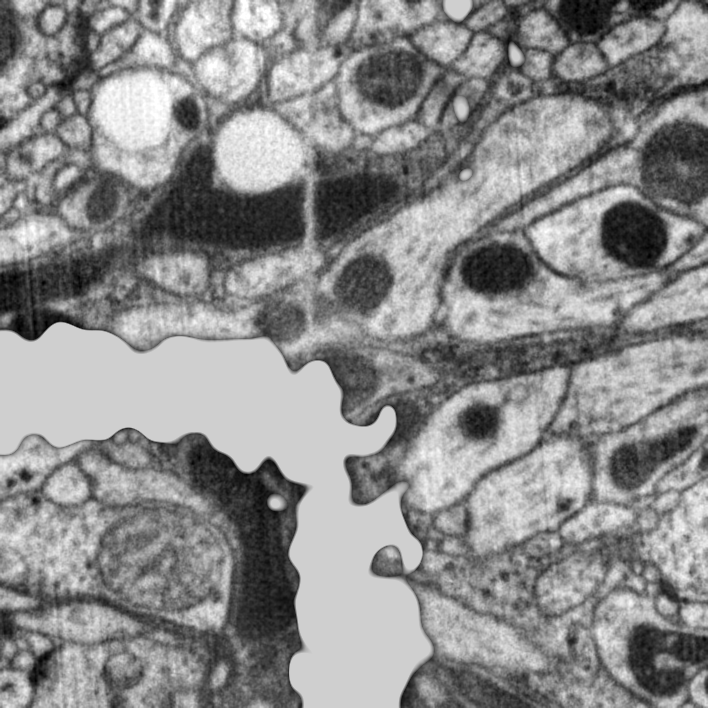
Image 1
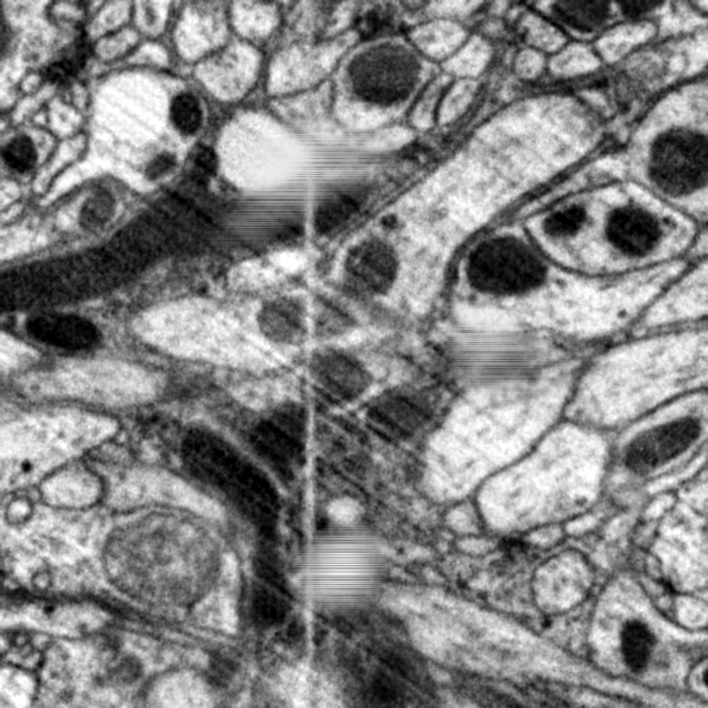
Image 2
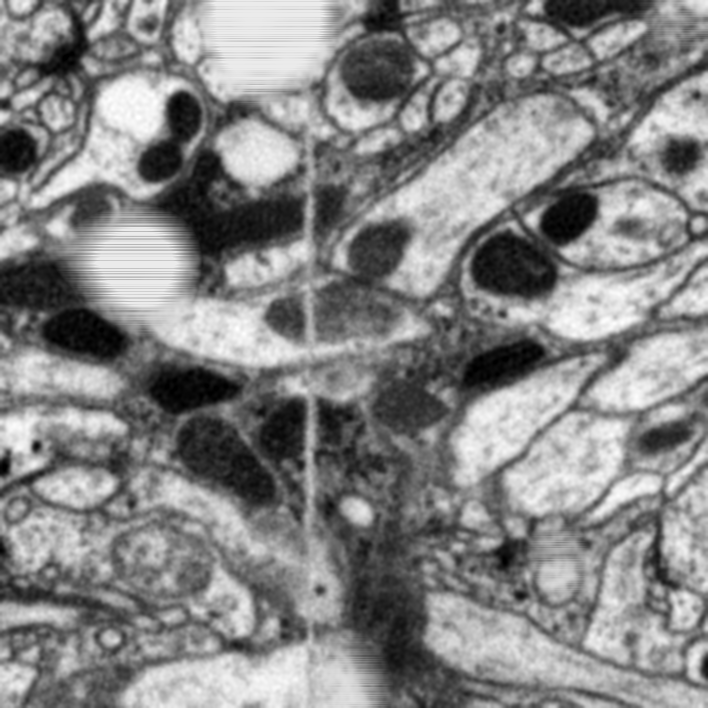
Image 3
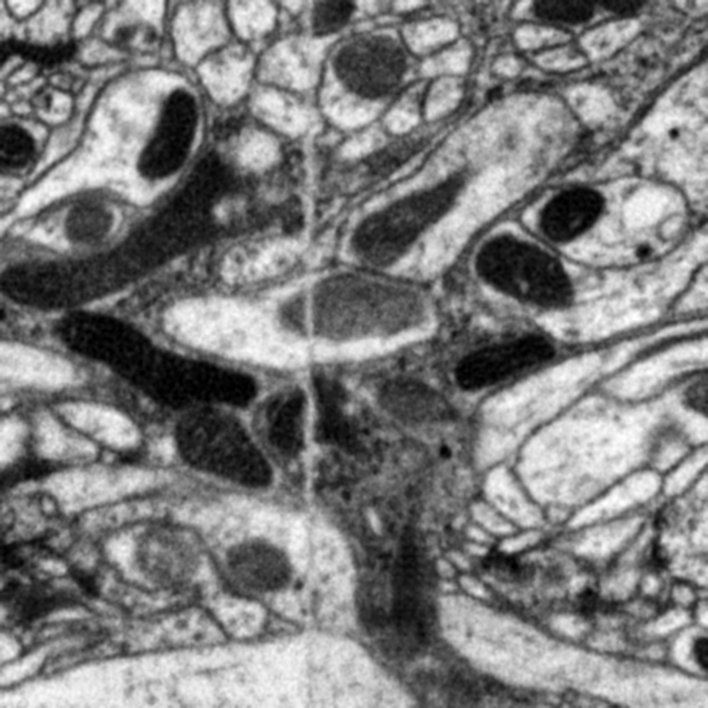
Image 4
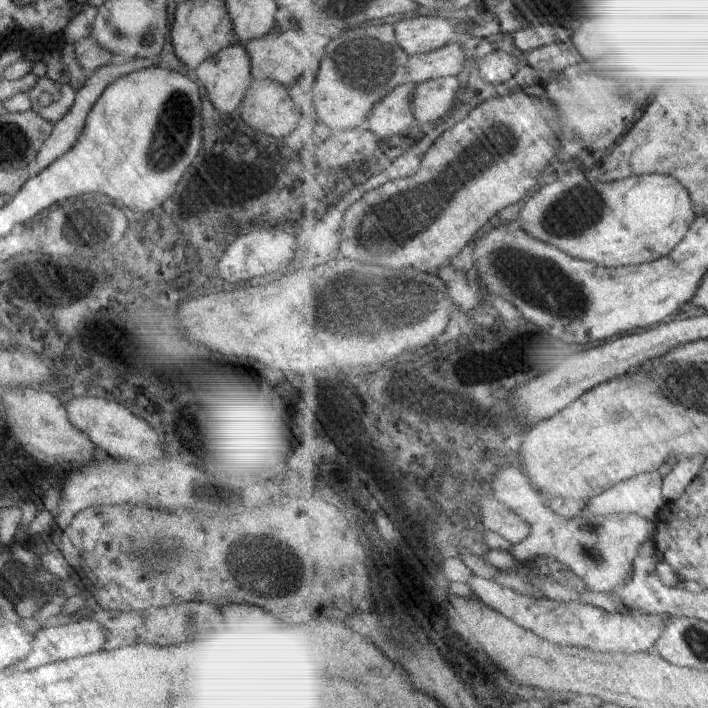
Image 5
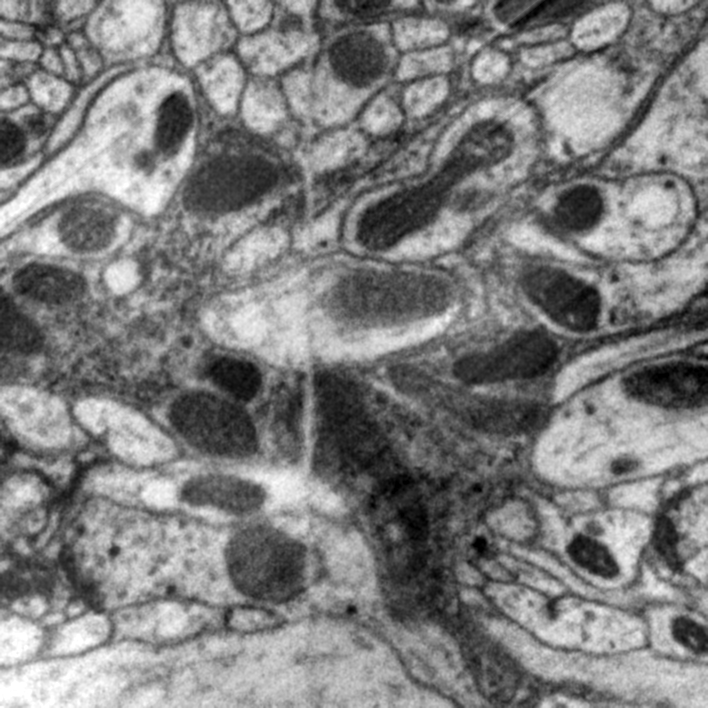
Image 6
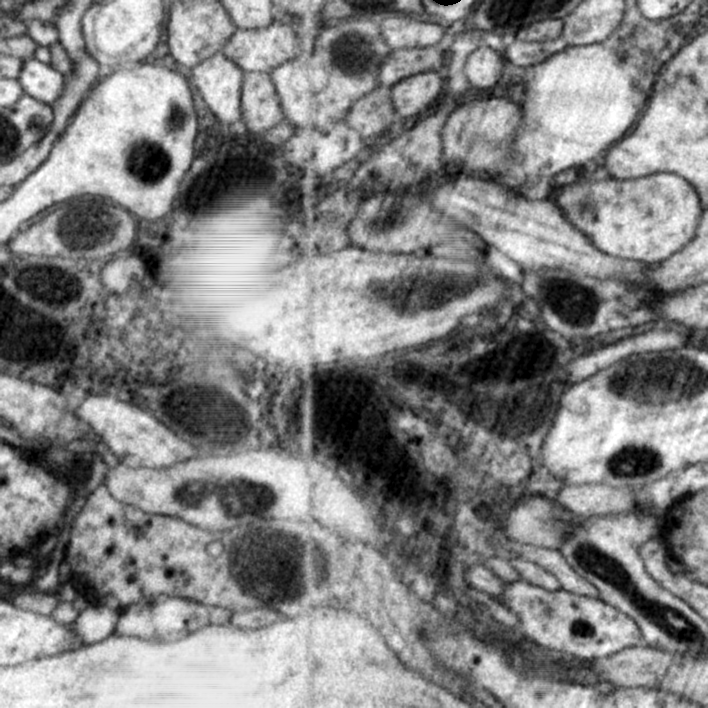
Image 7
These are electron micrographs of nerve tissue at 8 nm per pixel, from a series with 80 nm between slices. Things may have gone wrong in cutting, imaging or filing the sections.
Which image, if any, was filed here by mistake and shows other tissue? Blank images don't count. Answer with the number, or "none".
none

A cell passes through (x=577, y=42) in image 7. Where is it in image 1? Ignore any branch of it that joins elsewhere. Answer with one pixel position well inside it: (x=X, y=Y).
(x=637, y=36)

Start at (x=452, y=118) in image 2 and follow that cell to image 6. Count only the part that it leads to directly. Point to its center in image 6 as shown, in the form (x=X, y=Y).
(x=425, y=97)

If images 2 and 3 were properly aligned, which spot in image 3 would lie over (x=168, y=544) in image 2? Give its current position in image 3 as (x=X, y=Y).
(x=168, y=544)

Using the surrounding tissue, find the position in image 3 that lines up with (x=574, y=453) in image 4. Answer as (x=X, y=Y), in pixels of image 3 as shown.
(x=574, y=453)

